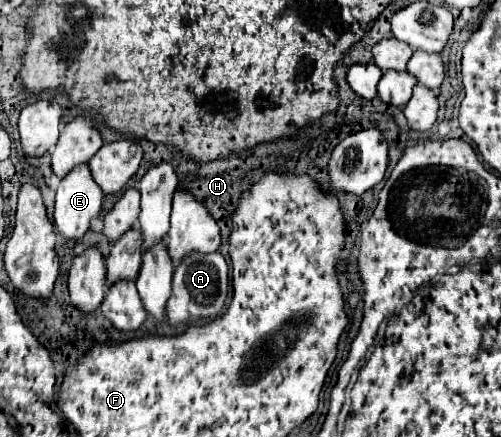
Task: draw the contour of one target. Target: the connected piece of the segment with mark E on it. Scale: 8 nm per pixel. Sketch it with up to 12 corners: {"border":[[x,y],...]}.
{"border":[[89,166],[57,188],[55,226],[79,240],[101,212]]}

